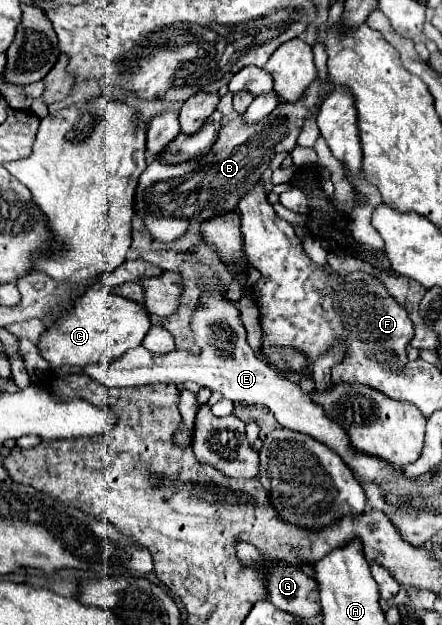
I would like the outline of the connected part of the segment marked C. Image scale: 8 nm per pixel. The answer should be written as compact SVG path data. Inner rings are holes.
M91 286L75 300L73 308L65 314L65 318L61 318L55 326L51 326L43 332L43 336L39 340L39 350L41 350L41 356L51 364L51 368L85 366L85 364L111 364L115 358L123 356L125 350L137 348L143 342L149 328L151 328L151 318L149 318L149 312L145 310L143 304L133 302L123 296L115 296L109 290L103 290L99 286Z

